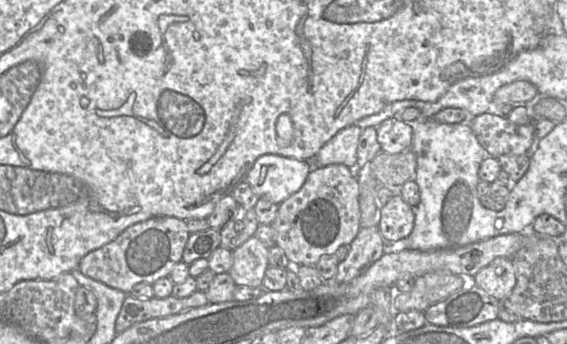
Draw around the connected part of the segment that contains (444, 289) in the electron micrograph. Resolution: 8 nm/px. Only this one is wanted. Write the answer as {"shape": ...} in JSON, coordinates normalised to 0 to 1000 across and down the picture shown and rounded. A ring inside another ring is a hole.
{"shape":[[[767,788],[732,811],[723,849],[705,852],[697,872],[700,907],[737,901],[748,907],[757,890],[787,869],[817,834],[818,817],[794,788]]]}

